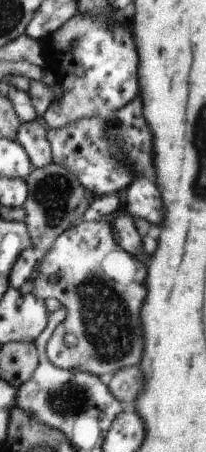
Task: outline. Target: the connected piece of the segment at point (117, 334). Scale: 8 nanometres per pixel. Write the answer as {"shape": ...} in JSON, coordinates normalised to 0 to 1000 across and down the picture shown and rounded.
{"shape":[[[510,485],[383,493],[354,498],[345,507],[316,507],[199,564],[141,639],[141,653],[160,653],[170,662],[189,666],[267,662],[325,688],[316,710],[248,737],[218,763],[228,799],[277,816],[393,816],[490,838],[519,838],[568,812],[665,808],[684,781],[684,732],[665,710],[665,684],[704,653],[694,639],[704,586],[665,577],[655,564],[607,560],[549,538],[539,507],[549,507],[539,493],[519,493]]]}

